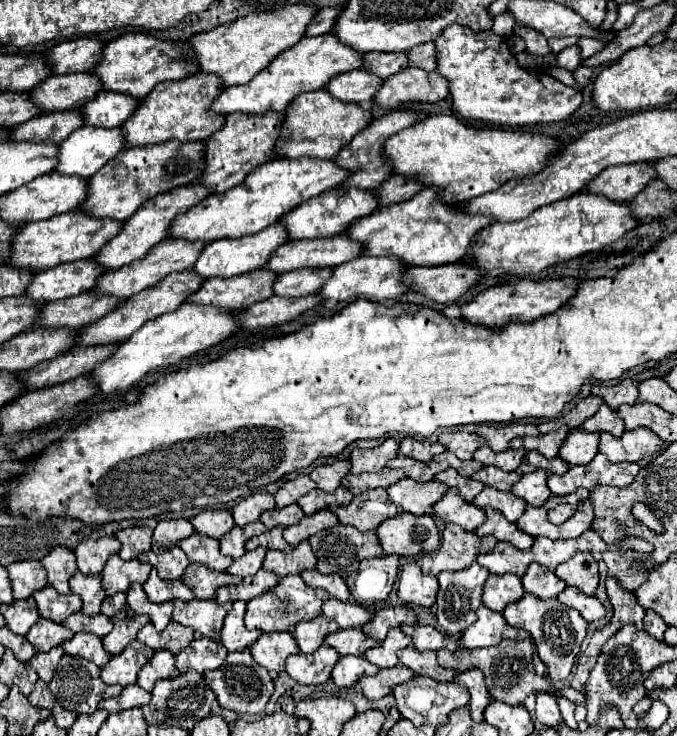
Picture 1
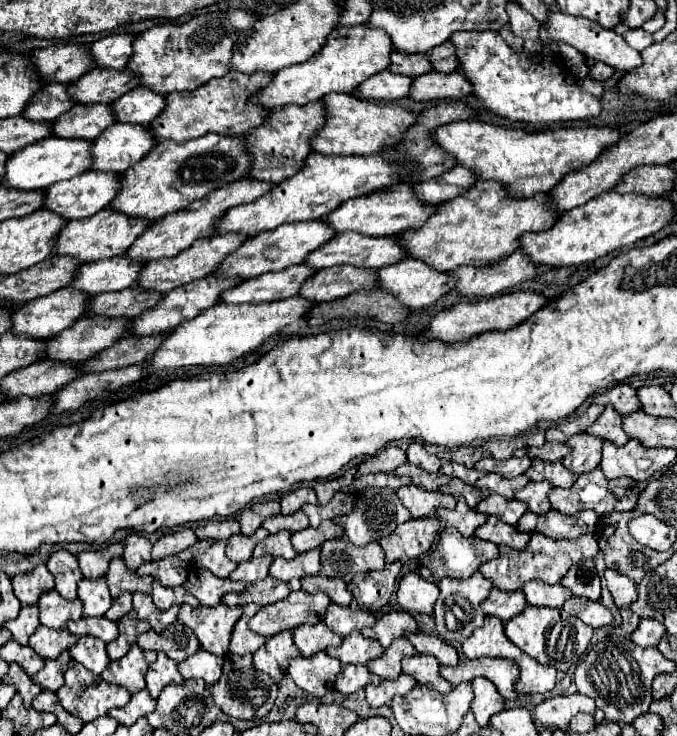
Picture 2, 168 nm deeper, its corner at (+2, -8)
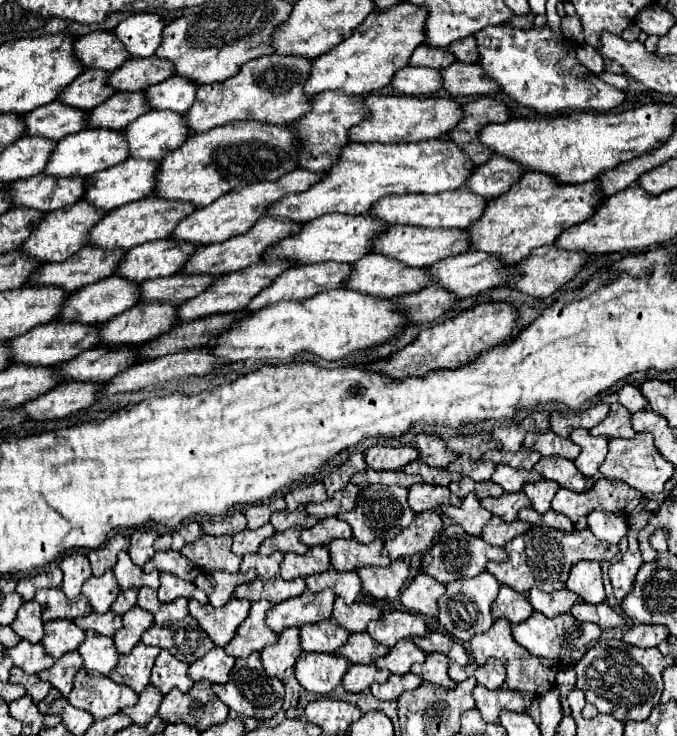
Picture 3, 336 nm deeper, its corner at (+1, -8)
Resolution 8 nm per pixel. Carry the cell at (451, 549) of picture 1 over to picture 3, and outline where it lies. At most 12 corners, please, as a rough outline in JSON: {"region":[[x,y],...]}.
{"region":[[446,526],[422,554],[422,572],[442,584],[472,578],[504,548]]}

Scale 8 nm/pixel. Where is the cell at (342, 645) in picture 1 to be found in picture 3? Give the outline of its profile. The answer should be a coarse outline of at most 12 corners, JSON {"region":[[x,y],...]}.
{"region":[[368,632],[350,634],[336,654],[356,664],[372,664],[388,646]]}

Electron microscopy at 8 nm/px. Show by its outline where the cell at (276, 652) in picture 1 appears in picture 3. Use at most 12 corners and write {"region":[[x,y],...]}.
{"region":[[286,628],[262,650],[264,670],[276,678],[300,658],[300,630]]}

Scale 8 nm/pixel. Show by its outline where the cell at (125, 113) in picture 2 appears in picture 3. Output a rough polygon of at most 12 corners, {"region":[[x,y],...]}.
{"region":[[172,76],[146,90],[152,110],[188,112],[198,84]]}

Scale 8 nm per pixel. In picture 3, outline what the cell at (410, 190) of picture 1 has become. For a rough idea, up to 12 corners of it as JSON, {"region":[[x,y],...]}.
{"region":[[494,154],[478,166],[468,190],[496,198],[526,174],[524,166]]}

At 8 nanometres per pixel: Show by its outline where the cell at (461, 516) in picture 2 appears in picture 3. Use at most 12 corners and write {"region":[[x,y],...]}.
{"region":[[468,494],[460,506],[444,504],[450,522],[480,536],[492,514]]}

